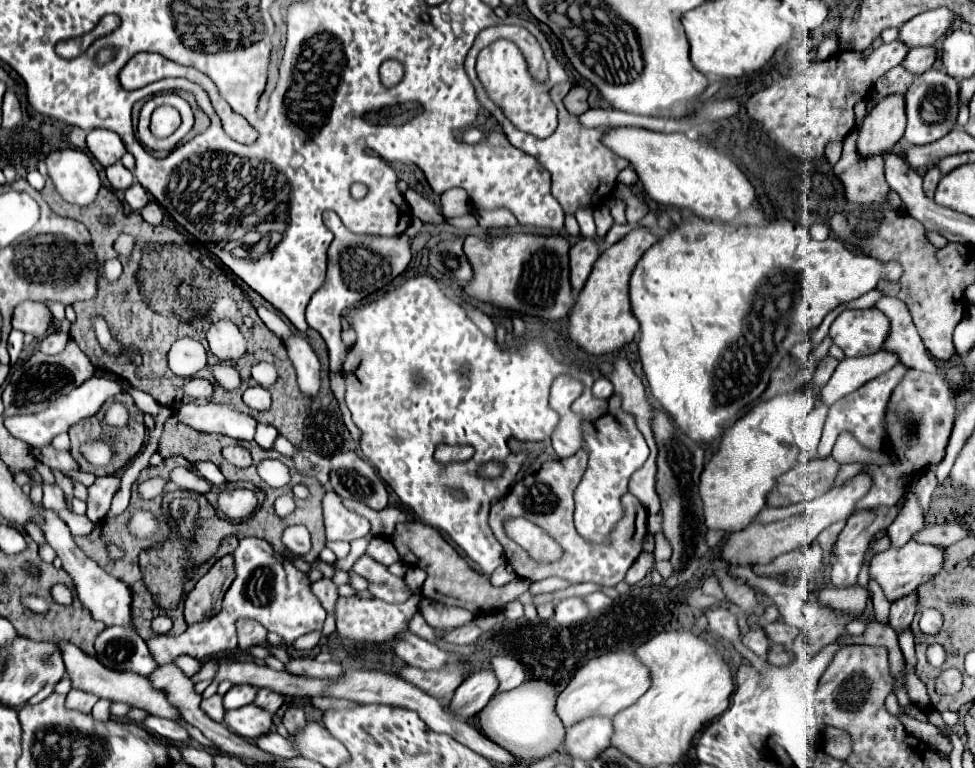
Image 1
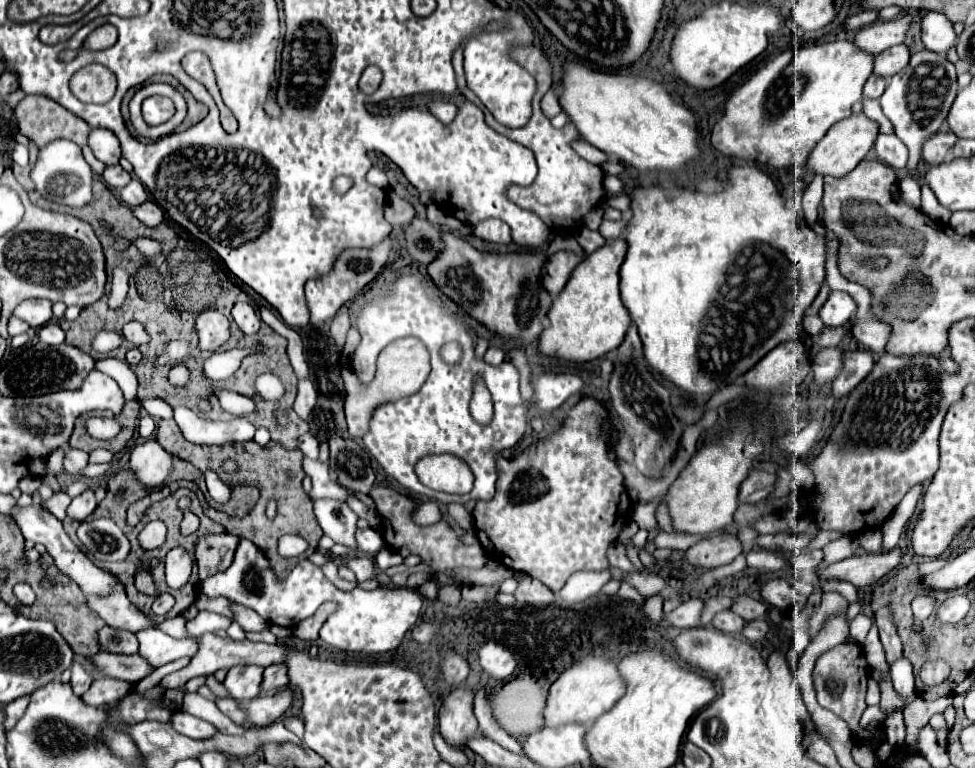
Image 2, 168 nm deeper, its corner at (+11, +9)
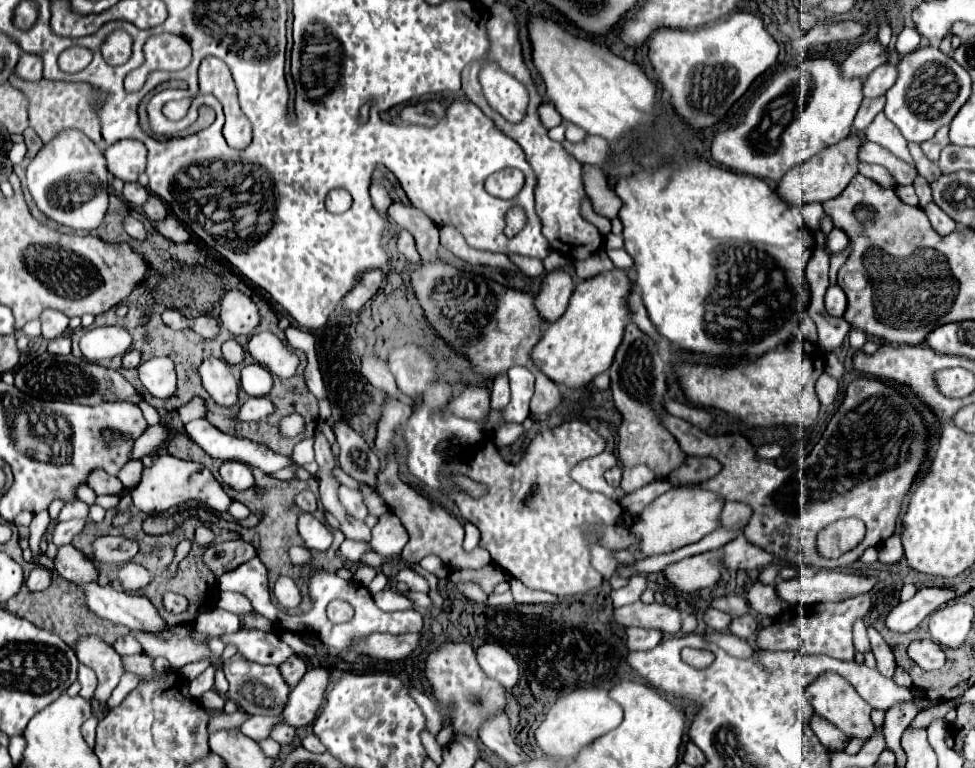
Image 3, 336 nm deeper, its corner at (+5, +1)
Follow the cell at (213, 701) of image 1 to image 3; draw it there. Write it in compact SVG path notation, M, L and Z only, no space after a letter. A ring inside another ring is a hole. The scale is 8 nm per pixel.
M251 716L247 722L241 724L239 730L241 730L245 736L249 736L251 740L259 742L259 740L263 740L263 738L269 736L269 728L271 728L275 722L279 722L279 718L269 718L269 716Z

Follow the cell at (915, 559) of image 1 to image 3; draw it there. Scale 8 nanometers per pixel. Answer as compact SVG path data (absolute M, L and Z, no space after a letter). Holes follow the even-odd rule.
M819 570L811 576L797 576L777 584L777 594L791 605L811 605L819 602L839 602L857 594L871 592L877 584L871 576L841 572L841 570Z

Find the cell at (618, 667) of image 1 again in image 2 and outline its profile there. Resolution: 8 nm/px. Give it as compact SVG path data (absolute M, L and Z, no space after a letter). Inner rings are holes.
M587 656L581 662L573 664L569 670L565 670L549 688L547 706L543 710L545 726L557 728L563 724L589 724L595 722L601 714L609 712L615 702L625 694L623 678L617 670L617 664L607 658L599 656Z

